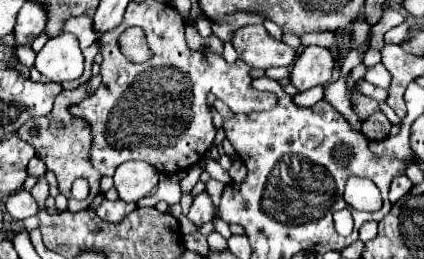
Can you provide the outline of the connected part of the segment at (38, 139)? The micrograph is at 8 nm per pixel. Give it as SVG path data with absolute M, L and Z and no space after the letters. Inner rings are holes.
M93 76L89 82L81 84L79 88L75 90L63 90L57 98L55 98L55 106L53 106L53 112L45 118L39 118L39 120L29 120L27 124L23 124L23 128L17 132L23 140L27 140L35 150L37 150L37 156L45 160L47 168L57 176L57 182L59 182L59 192L65 194L69 198L69 190L71 190L71 184L77 180L77 178L85 178L89 182L89 196L87 200L71 200L69 198L69 212L79 212L79 210L85 210L93 198L99 194L99 172L95 172L95 168L91 168L91 164L87 162L87 152L89 152L89 146L91 146L91 130L89 130L89 124L83 124L83 120L75 118L69 108L73 104L79 104L85 96L93 94L101 84L101 76ZM31 130L37 130L37 134L31 134Z

